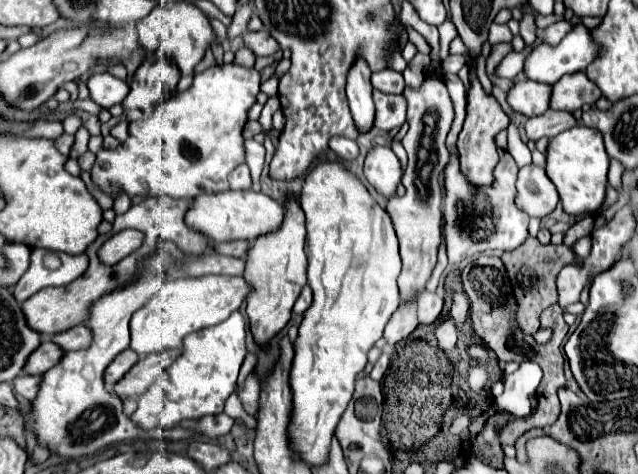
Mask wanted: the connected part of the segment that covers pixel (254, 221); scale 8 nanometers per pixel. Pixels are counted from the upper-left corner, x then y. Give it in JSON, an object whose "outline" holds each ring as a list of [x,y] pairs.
{"outline":[[[253,190],[241,192],[221,192],[221,194],[201,194],[193,200],[191,210],[185,216],[185,222],[209,236],[215,242],[233,242],[233,240],[255,240],[259,236],[271,234],[281,228],[285,218],[285,208],[279,200]]]}

